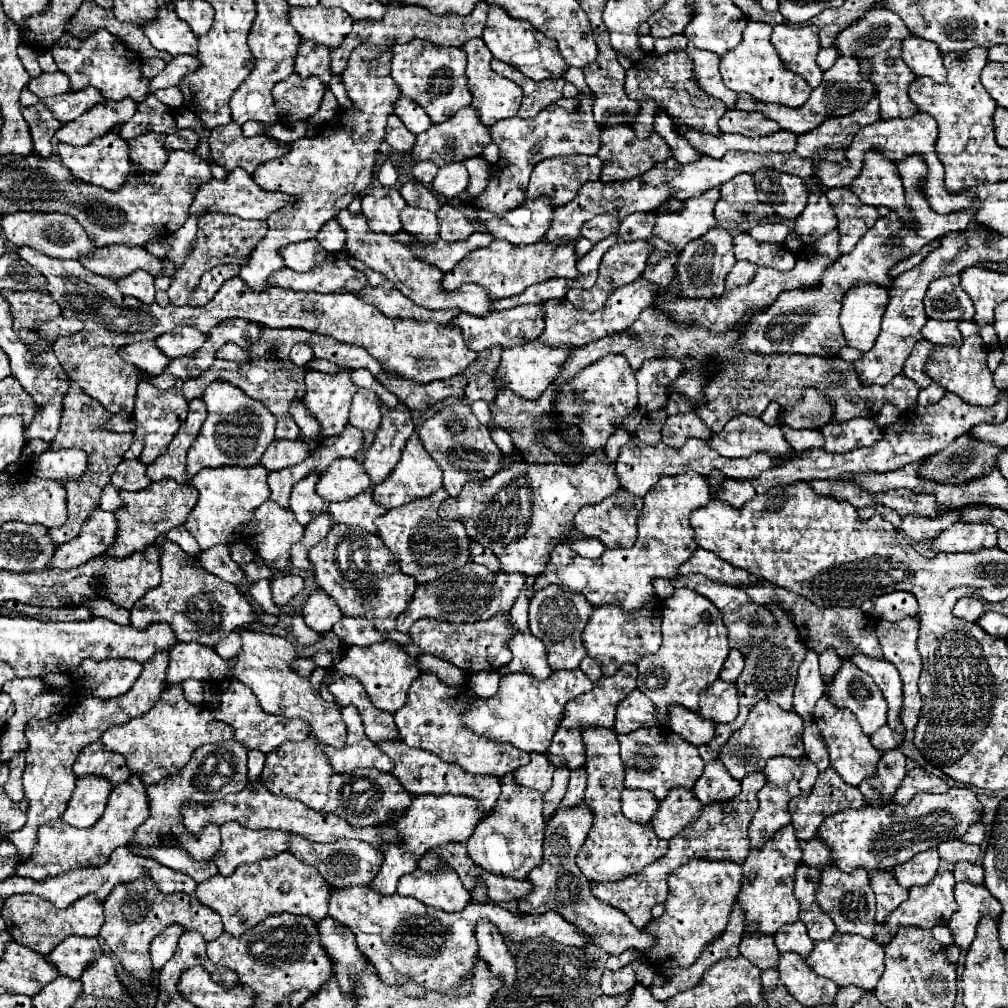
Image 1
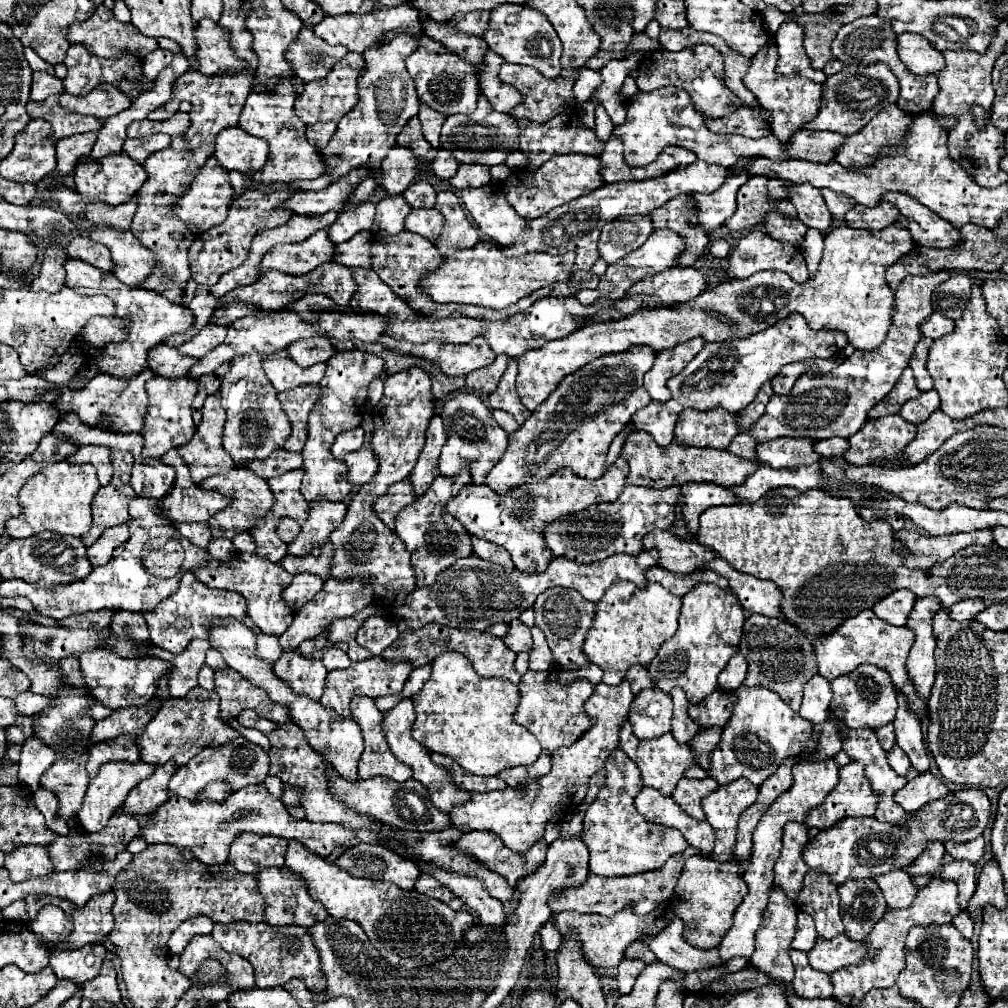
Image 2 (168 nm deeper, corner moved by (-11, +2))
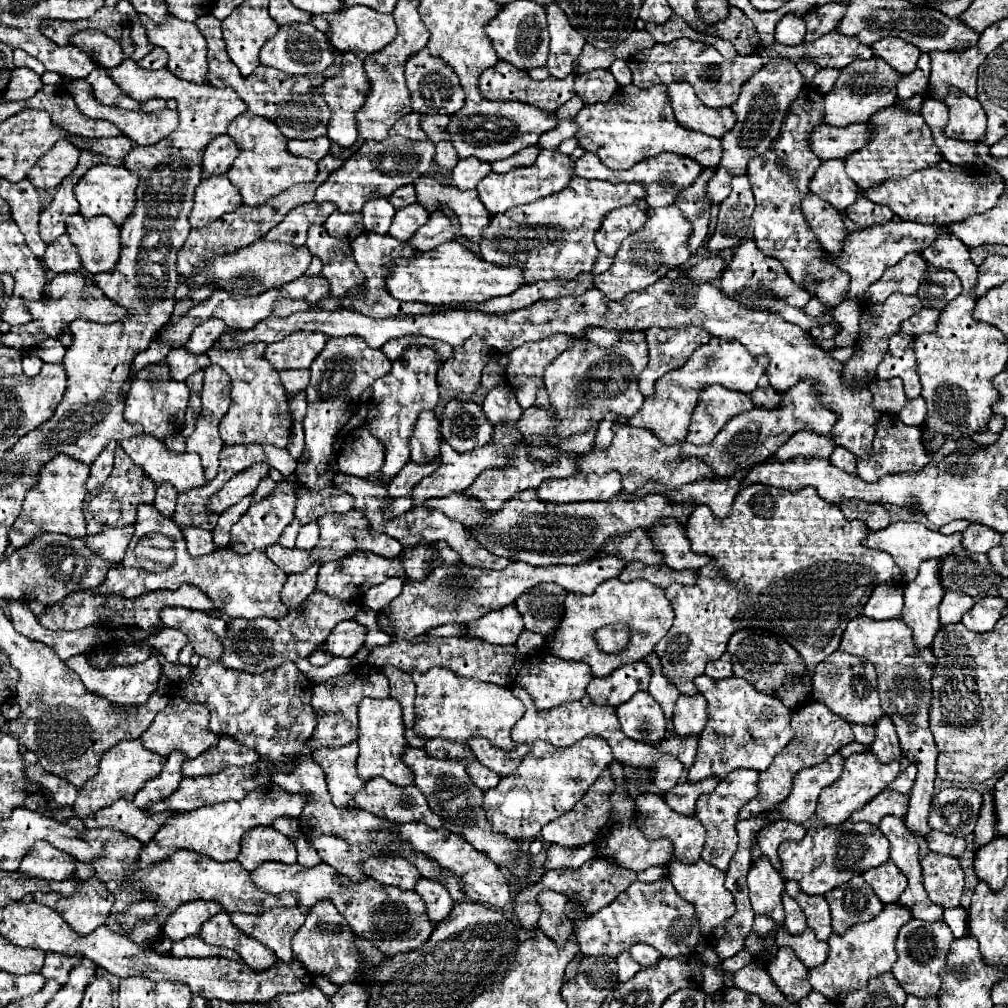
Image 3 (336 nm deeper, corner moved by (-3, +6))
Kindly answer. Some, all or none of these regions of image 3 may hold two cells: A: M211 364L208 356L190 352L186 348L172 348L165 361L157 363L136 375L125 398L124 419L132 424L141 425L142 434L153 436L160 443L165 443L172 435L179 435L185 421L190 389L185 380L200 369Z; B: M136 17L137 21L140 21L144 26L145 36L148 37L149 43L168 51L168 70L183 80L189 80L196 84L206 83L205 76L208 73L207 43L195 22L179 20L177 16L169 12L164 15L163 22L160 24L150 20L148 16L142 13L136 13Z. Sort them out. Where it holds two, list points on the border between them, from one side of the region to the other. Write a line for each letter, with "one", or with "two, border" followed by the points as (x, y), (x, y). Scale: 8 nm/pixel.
A: two, border (164, 362), (170, 376), (184, 381)
B: one

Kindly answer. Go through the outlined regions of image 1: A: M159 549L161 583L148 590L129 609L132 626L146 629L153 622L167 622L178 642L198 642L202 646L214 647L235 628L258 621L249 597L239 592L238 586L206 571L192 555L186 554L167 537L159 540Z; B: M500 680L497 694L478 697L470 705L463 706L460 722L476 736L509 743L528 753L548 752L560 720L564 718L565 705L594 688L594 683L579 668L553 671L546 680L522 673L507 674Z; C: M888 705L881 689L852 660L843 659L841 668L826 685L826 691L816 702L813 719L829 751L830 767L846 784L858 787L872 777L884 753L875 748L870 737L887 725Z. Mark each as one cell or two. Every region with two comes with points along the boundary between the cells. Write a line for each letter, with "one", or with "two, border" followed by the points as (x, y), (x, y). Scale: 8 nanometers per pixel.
A: one
B: one
C: two, border (824, 692), (834, 704), (846, 708), (856, 718), (860, 728), (870, 736)

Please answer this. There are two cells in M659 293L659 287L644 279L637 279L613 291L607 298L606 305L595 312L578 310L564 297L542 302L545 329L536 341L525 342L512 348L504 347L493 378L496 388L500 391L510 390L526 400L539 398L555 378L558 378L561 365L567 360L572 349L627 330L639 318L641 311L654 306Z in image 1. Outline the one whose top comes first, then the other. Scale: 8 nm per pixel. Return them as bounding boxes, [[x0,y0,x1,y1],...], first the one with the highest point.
[[536,279,659,349],[494,341,572,400]]

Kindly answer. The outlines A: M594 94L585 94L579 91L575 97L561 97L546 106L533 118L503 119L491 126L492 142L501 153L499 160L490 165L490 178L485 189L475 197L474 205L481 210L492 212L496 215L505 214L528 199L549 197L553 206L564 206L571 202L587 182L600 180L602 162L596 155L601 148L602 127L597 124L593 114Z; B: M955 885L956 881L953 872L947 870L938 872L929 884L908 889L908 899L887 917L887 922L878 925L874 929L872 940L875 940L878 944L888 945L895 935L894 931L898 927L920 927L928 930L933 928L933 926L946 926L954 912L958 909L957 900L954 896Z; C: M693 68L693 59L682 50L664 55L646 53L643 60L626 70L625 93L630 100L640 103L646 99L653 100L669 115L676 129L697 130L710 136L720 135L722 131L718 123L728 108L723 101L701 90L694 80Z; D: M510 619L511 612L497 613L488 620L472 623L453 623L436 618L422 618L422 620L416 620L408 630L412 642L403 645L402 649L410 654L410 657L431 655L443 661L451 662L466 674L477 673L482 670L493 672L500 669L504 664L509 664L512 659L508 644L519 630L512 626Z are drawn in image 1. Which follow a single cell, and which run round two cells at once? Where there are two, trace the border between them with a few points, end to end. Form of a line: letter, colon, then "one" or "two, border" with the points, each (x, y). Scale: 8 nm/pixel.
A: two, border (595, 155), (574, 154), (544, 159), (529, 176), (525, 186), (525, 195), (528, 198)
B: one
C: one
D: one

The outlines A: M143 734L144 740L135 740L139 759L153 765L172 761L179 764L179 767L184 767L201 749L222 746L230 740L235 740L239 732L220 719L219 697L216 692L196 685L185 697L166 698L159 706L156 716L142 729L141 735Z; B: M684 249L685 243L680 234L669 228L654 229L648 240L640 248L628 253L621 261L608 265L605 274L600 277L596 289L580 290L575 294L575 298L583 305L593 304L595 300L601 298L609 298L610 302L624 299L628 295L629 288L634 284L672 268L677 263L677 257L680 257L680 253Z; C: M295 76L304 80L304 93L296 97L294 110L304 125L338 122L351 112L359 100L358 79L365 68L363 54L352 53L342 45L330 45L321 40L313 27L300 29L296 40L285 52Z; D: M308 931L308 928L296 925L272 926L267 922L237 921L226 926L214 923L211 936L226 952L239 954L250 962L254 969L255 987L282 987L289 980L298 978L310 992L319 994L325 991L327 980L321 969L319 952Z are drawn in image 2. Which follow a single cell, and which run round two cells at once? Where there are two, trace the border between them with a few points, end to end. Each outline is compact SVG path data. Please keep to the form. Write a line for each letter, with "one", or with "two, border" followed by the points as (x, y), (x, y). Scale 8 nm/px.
A: one
B: one
C: two, border (348, 50), (323, 77), (305, 83)
D: one

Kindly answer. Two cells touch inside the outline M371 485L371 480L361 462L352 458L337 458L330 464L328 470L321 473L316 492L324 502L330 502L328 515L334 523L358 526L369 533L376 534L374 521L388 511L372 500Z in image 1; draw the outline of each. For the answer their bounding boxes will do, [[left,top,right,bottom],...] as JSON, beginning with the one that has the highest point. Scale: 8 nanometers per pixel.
[[316,458,372,502],[328,489,387,534]]

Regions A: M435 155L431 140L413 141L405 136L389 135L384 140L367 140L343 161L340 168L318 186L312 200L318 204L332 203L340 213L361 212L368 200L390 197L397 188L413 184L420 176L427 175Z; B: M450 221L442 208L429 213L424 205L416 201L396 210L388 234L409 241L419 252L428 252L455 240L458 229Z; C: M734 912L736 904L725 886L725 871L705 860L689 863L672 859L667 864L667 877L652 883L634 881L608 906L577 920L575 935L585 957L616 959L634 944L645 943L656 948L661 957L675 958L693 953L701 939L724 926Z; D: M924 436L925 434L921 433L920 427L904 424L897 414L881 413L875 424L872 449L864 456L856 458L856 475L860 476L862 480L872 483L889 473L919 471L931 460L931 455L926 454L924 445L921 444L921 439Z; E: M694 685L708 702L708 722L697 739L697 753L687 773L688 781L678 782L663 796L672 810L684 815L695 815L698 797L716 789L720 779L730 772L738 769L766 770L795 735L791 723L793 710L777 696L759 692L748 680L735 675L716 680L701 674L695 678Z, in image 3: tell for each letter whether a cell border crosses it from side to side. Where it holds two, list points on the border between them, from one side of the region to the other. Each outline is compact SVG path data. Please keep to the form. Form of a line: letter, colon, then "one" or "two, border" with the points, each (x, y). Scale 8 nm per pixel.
A: one
B: two, border (430, 213), (427, 222), (409, 240)
C: two, border (667, 876), (675, 891), (694, 909), (700, 934), (704, 937)
D: one
E: two, border (719, 779), (713, 777), (688, 781)

